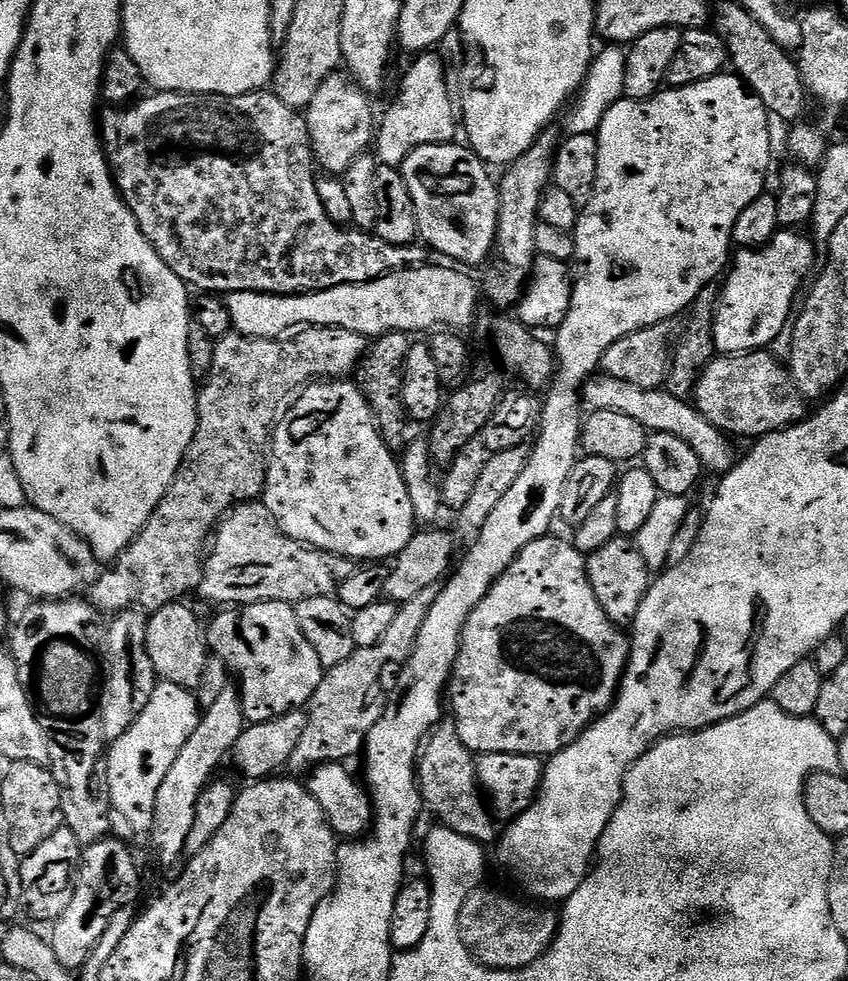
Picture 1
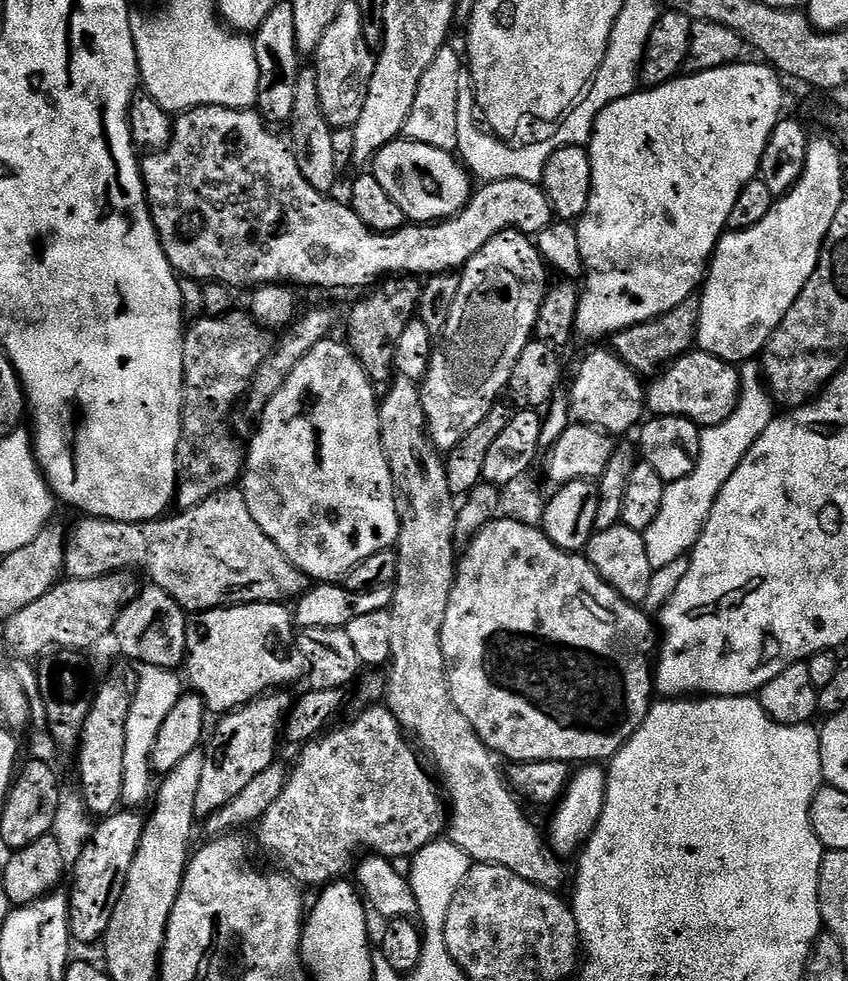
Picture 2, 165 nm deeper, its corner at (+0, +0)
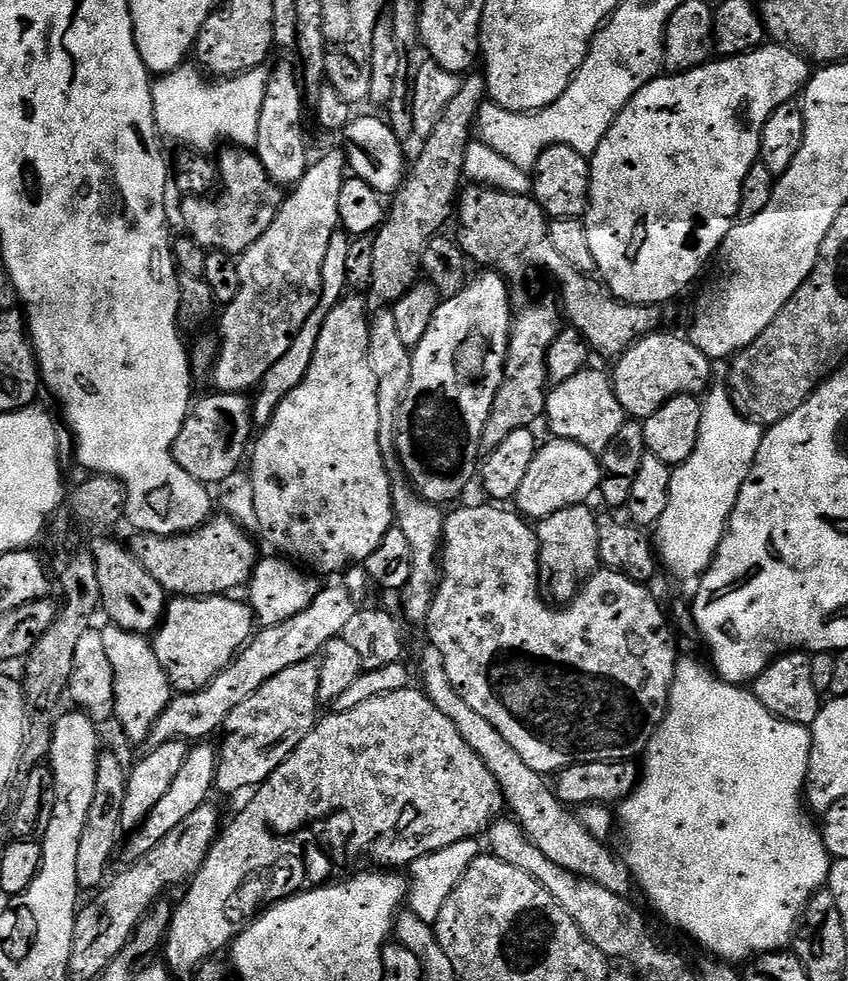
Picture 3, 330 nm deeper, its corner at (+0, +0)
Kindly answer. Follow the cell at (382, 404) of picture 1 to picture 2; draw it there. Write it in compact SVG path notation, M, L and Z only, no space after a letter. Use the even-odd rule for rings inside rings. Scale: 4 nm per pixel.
M408 274L401 275L399 278L385 279L375 289L377 292L369 300L354 305L349 316L347 313L348 337L346 337L346 343L356 353L358 362L377 385L384 383L387 385L393 379L396 366L396 347L402 338L402 332L417 315L420 307L421 287L421 281Z

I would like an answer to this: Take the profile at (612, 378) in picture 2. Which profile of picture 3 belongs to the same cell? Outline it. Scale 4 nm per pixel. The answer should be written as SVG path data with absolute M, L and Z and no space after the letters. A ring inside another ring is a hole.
M595 366L582 369L570 382L555 385L548 393L546 421L551 435L557 440L578 442L578 446L586 446L591 452L603 454L614 434L622 430L625 419L626 413L612 385L611 375L607 371L599 372Z

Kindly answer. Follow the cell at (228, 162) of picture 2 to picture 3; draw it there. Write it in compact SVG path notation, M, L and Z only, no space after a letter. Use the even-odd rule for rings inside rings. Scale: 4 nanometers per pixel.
M228 151L232 152L218 160L218 195L215 198L185 195L181 199L184 201L180 204L180 216L193 242L201 244L204 250L242 254L254 246L254 242L258 242L266 230L270 230L270 222L274 222L278 210L284 204L285 193L281 185L272 181L255 151Z

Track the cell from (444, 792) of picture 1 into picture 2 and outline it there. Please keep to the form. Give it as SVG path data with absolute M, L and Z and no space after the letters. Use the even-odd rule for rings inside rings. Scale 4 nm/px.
M400 374L391 381L390 387L387 391L388 390L389 392L386 393L385 396L383 393L382 399L379 401L382 446L384 447L386 458L390 462L390 470L392 471L392 477L396 480L397 489L399 489L403 495L404 492L408 495L408 508L412 511L412 516L405 515L403 517L400 539L398 541L400 572L396 576L396 582L392 594L392 607L390 609L392 617L394 618L394 646L396 647L396 650L392 653L392 659L390 661L390 669L392 668L392 673L387 673L386 676L386 706L391 709L393 714L398 718L405 731L408 731L413 737L415 737L418 744L418 739L420 739L421 745L419 744L419 747L421 749L428 748L429 754L433 756L437 766L440 767L441 774L444 775L444 782L448 786L448 792L446 788L446 796L450 801L450 839L452 843L457 844L457 846L460 847L468 857L475 861L475 863L506 866L506 870L514 870L514 874L526 878L528 882L534 882L540 888L548 888L551 892L559 893L561 891L560 887L564 884L565 861L561 859L557 853L552 851L549 841L545 839L545 837L543 840L543 838L540 837L539 830L528 821L527 814L520 809L521 801L514 795L502 768L500 772L499 766L496 765L496 763L498 763L497 757L482 742L482 738L478 738L478 734L472 729L470 722L466 722L466 714L462 714L462 710L458 710L458 706L453 702L452 695L448 689L448 663L442 654L442 628L446 622L446 606L450 602L450 594L452 593L452 587L456 581L456 574L458 571L458 551L456 552L456 544L458 545L458 537L456 534L458 500L457 497L452 495L452 491L450 490L445 457L441 455L436 445L432 443L432 438L428 433L428 419L424 416L424 403L420 397L422 391L421 385L417 383L417 381Z

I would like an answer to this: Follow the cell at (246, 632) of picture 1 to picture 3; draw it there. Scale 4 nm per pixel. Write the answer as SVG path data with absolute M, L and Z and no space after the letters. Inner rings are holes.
M231 595L178 596L167 601L164 620L150 643L177 693L197 692L209 684L252 639L258 621L250 603Z

